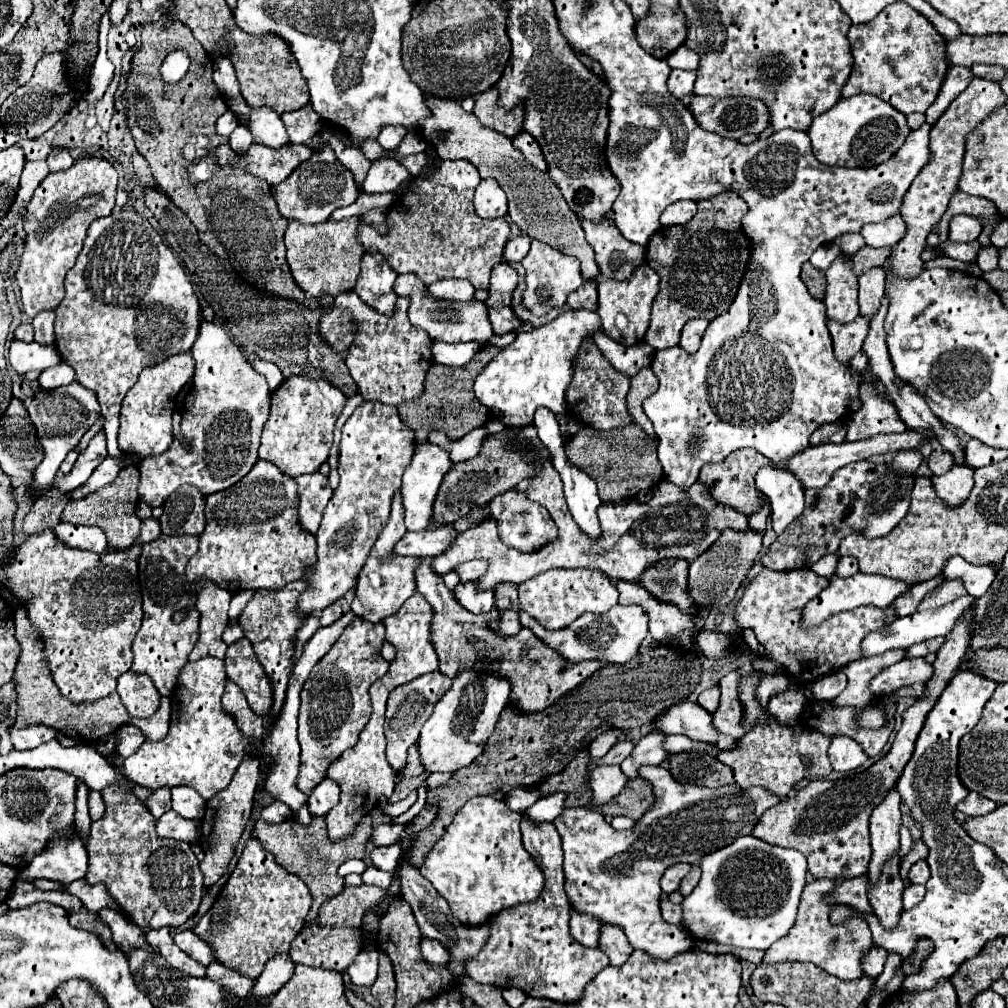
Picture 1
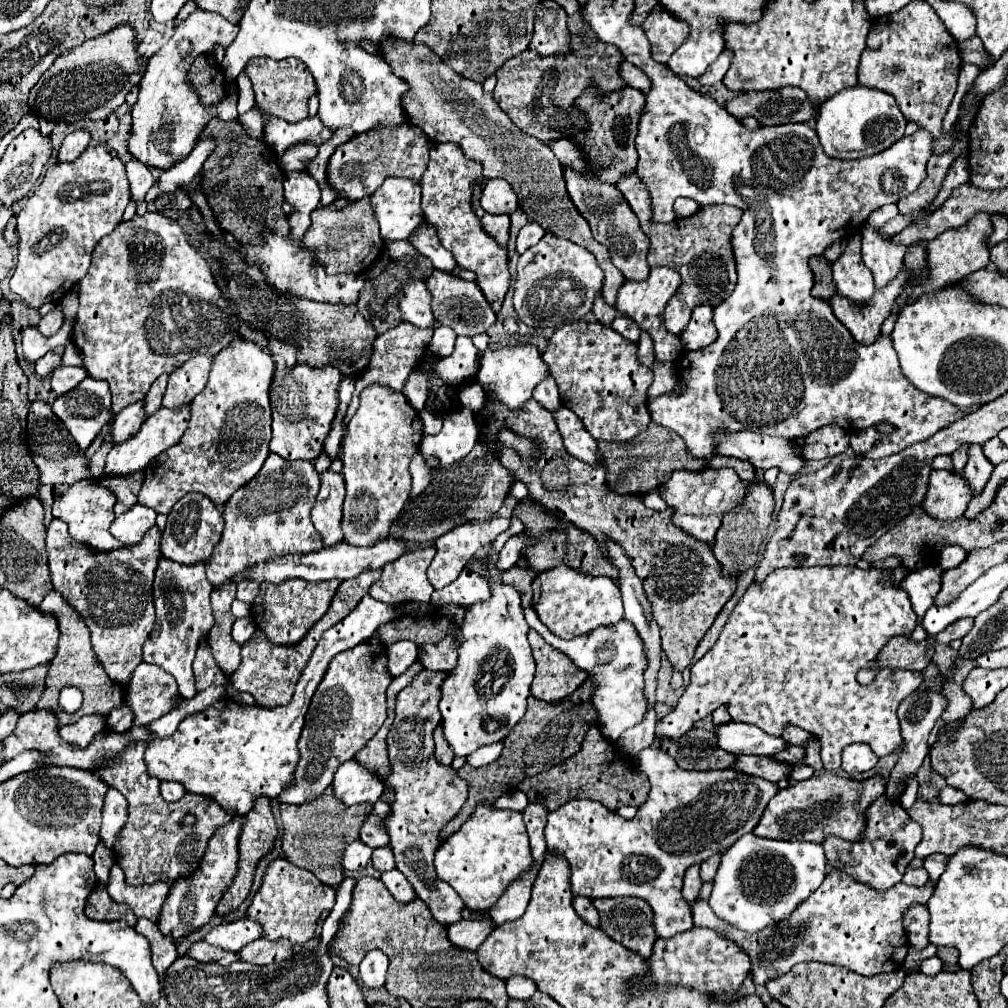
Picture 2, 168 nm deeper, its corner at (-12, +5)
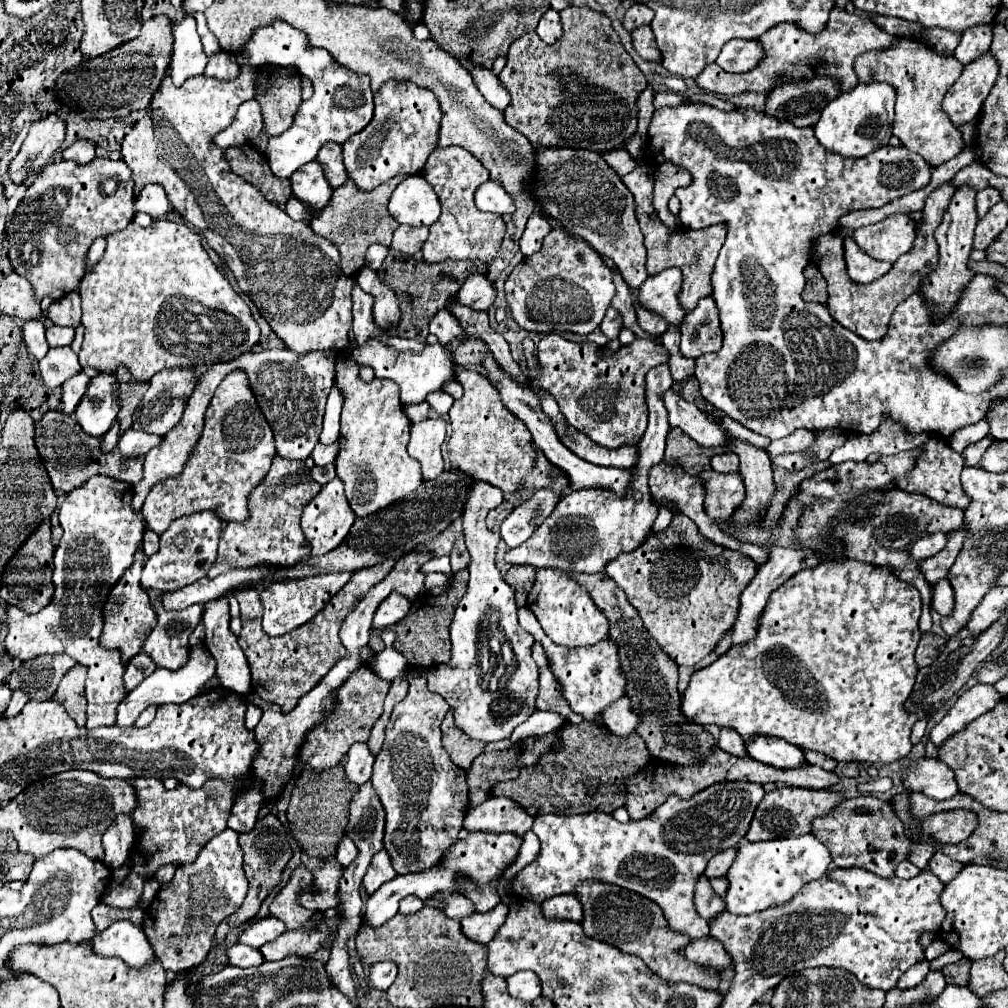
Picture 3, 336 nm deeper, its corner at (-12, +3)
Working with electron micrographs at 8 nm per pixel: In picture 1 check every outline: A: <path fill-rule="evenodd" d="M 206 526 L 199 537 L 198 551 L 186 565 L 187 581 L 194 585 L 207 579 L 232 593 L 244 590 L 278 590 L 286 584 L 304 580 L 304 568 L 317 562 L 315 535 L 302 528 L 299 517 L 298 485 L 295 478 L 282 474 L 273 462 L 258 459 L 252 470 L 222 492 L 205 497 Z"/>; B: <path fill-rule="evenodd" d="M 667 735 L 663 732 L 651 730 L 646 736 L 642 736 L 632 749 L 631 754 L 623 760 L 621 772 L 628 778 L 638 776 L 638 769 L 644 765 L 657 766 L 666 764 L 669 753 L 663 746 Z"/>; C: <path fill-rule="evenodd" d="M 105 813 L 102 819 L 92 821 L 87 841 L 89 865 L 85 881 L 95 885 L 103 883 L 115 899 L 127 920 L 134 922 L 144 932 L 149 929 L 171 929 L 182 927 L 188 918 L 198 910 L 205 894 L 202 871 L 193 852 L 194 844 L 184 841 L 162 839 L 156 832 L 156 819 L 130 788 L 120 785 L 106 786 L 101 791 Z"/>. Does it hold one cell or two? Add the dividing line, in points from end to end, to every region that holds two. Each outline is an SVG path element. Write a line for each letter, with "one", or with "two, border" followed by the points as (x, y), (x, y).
A: one
B: one
C: one

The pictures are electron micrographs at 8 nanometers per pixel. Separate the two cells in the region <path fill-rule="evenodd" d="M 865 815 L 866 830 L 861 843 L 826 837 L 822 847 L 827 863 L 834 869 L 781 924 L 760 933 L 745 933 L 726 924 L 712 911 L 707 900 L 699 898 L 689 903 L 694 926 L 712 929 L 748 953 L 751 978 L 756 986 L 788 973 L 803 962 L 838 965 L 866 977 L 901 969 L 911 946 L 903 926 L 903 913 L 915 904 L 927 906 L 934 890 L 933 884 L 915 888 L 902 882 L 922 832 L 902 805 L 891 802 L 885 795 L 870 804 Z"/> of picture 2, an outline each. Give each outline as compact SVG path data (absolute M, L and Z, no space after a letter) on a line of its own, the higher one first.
M885 795L870 804L865 815L866 830L861 843L852 844L840 837L829 836L822 847L827 863L834 869L848 873L858 884L866 884L875 892L885 892L901 884L908 864L915 857L916 846L922 839L921 828L899 802L891 802Z
M832 869L790 918L760 933L745 933L726 924L712 911L707 900L699 898L689 905L694 926L712 929L748 953L751 978L757 986L788 973L794 965L803 962L838 965L866 977L901 969L911 946L903 926L903 913L915 904L927 906L933 890L933 884L915 888L901 882L893 889L875 892L866 884L858 884L848 873Z

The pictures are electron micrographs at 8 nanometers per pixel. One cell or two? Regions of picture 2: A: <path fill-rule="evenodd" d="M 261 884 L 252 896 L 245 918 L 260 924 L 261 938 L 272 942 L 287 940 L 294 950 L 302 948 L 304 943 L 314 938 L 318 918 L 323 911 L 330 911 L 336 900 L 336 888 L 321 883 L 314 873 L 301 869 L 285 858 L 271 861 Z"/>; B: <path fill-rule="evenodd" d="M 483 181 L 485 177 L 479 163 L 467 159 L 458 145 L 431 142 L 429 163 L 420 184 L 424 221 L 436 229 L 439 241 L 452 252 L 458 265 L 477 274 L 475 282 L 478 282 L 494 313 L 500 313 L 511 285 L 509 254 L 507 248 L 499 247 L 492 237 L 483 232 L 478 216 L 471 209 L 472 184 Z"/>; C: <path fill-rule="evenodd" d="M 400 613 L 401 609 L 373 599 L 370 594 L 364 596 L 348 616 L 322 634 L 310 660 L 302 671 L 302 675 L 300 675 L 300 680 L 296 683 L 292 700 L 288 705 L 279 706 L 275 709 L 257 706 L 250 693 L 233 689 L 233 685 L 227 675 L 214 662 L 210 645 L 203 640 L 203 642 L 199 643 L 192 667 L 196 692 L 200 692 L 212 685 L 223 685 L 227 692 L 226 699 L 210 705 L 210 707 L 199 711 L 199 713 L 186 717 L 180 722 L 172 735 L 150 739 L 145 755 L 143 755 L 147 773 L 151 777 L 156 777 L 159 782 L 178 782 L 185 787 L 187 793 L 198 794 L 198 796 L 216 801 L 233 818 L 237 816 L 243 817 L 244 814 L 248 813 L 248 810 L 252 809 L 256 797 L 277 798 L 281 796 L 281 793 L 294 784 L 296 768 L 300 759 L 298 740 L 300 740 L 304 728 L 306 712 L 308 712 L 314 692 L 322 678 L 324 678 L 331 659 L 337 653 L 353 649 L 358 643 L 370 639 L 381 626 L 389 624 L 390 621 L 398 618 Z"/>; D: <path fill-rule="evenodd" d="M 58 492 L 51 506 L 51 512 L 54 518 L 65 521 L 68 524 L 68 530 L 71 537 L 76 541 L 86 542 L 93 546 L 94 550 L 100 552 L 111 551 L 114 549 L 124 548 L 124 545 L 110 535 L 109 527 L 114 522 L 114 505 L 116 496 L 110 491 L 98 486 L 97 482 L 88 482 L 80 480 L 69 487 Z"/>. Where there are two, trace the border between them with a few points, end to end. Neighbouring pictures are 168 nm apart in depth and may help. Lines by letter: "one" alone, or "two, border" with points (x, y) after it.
A: one
B: one
C: two, border (227, 696), (231, 696), (242, 703), (256, 706)
D: one

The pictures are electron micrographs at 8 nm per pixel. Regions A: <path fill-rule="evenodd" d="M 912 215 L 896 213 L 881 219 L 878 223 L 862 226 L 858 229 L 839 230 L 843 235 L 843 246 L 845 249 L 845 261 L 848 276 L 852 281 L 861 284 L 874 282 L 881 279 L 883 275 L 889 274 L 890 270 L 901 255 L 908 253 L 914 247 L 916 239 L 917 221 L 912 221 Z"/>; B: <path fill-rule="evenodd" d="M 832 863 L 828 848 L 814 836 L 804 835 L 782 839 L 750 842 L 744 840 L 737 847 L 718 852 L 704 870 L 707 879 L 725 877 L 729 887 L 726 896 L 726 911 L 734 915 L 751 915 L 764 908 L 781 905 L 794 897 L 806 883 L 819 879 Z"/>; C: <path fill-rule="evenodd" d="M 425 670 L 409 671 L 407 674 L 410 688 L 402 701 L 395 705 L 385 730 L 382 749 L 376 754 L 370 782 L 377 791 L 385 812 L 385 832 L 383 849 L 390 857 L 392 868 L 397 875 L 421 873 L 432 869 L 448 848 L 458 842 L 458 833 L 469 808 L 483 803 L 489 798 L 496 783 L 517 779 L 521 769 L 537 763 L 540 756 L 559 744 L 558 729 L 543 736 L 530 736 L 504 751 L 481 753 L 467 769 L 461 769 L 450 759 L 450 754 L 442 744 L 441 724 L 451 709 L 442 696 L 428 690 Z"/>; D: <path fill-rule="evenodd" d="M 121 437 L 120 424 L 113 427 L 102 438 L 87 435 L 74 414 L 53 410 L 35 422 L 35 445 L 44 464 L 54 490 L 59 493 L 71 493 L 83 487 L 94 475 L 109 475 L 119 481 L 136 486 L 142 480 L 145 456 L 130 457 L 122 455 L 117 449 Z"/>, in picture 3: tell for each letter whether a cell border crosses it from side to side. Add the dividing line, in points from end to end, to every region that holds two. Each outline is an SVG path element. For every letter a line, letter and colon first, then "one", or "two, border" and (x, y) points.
A: two, border (843, 236), (848, 235), (874, 258), (892, 263)
B: two, border (739, 846), (736, 856), (725, 875)
C: two, border (466, 770), (468, 789), (469, 807)
D: two, border (101, 438), (100, 447), (103, 450), (111, 451), (116, 448)

